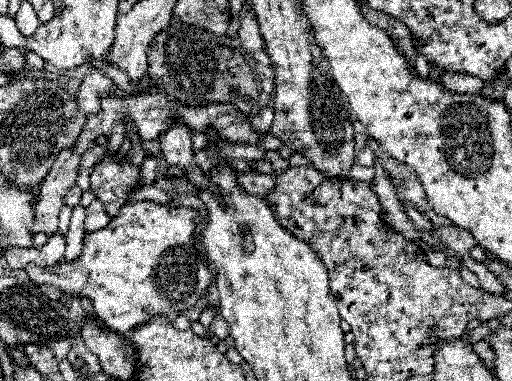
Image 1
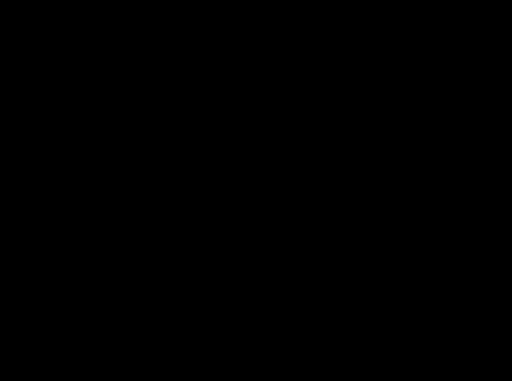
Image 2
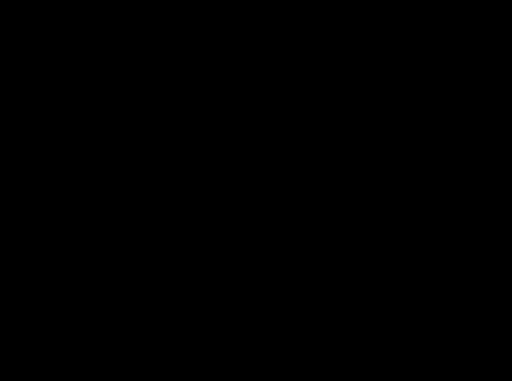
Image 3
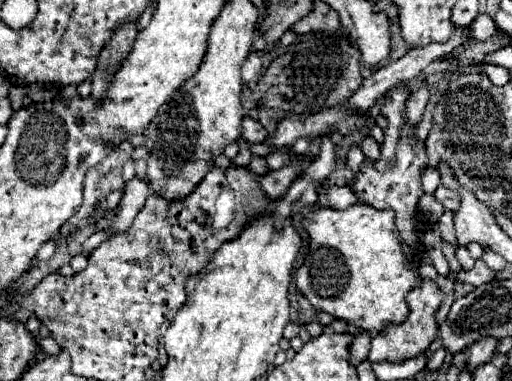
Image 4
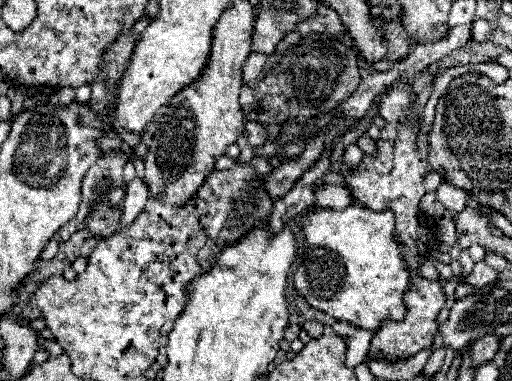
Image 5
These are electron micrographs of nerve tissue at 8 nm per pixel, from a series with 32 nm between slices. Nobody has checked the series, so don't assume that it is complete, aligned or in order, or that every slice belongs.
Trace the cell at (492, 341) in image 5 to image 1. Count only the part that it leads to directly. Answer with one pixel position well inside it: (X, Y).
(41, 357)

